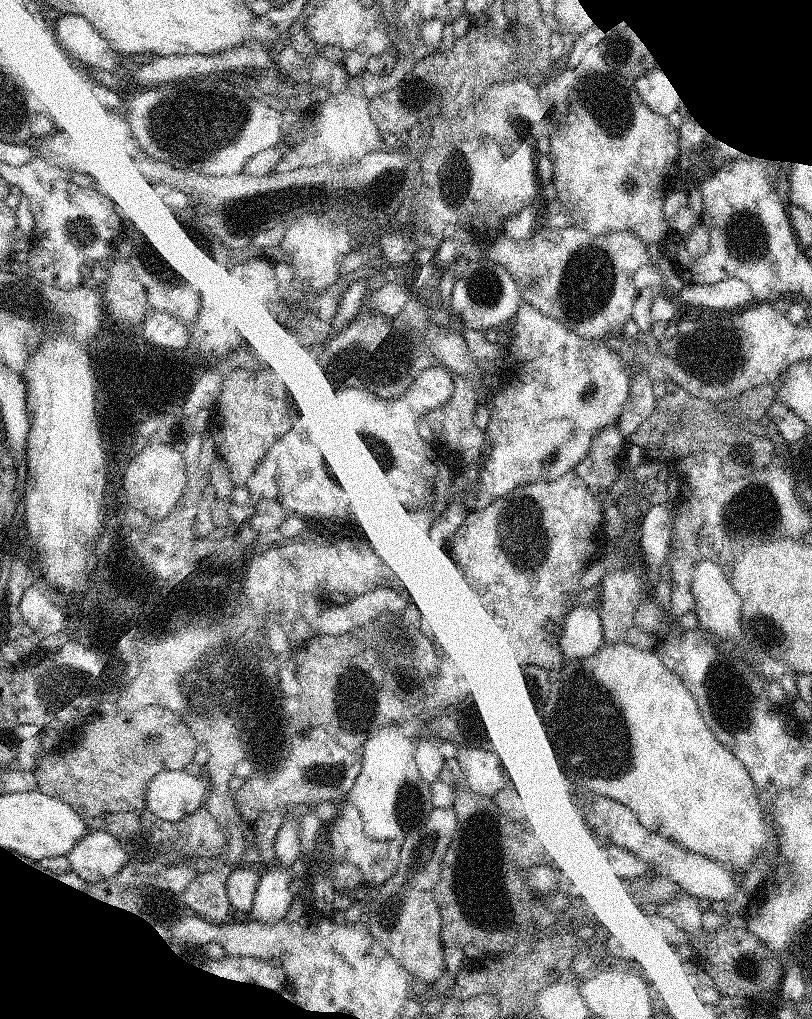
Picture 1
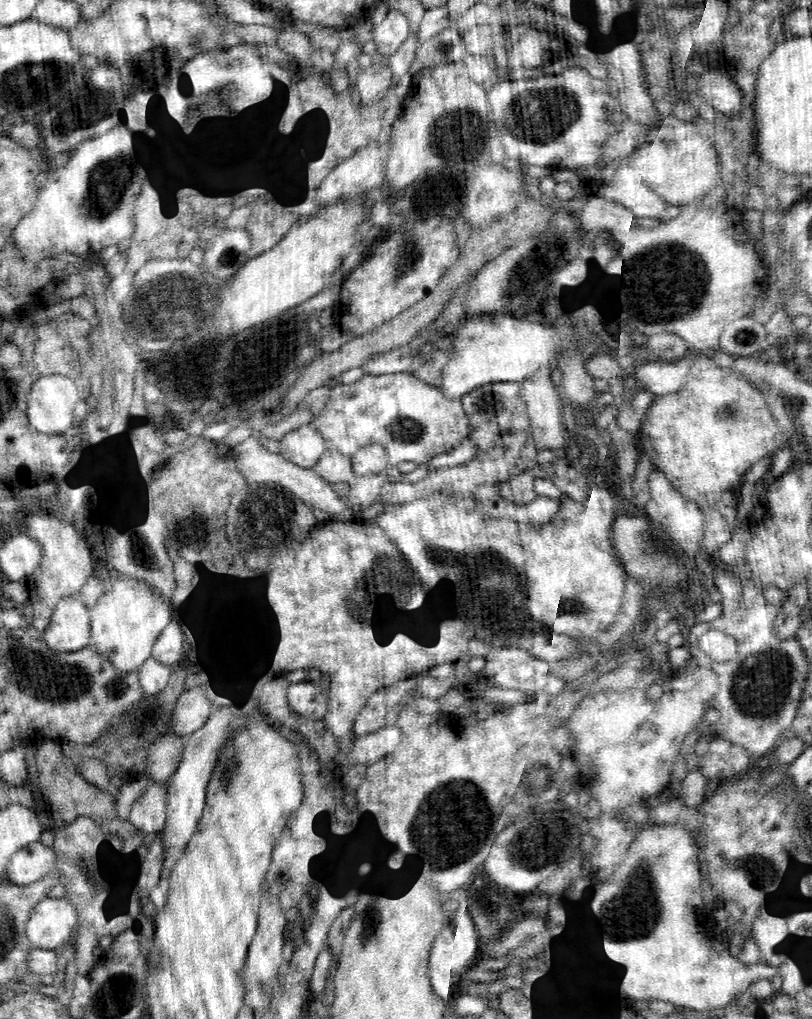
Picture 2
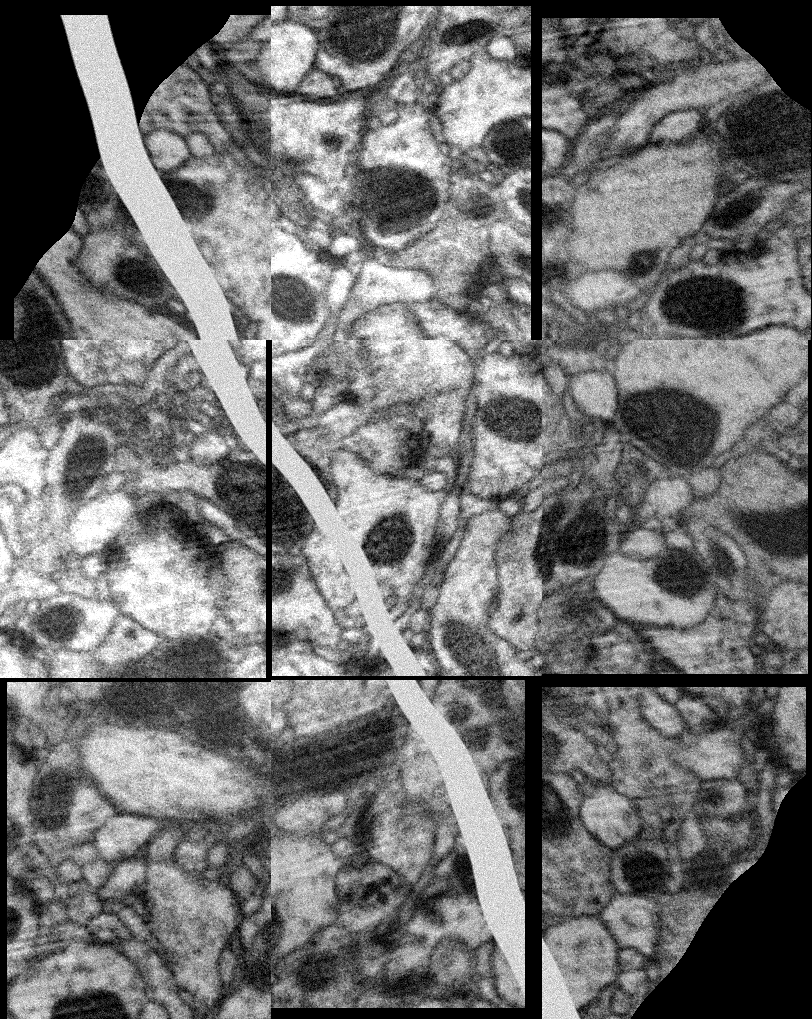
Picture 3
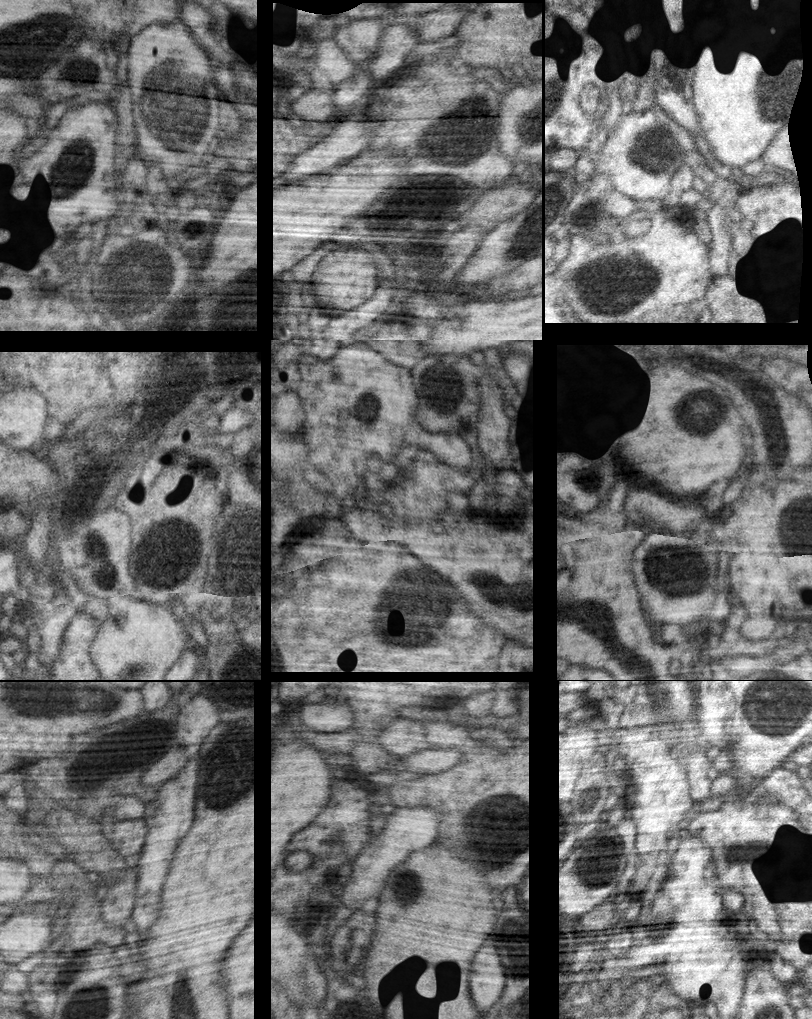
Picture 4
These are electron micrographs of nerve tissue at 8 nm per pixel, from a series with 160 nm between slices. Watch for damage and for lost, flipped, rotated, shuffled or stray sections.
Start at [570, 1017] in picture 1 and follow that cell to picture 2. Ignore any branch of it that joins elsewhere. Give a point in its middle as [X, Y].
[36, 861]

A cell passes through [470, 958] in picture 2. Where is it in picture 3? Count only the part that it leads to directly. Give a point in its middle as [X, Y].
[675, 128]

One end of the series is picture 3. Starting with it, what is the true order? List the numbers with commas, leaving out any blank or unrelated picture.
3, 1, 4, 2

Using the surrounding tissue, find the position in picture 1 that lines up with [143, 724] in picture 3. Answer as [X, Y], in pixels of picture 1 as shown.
[98, 349]

